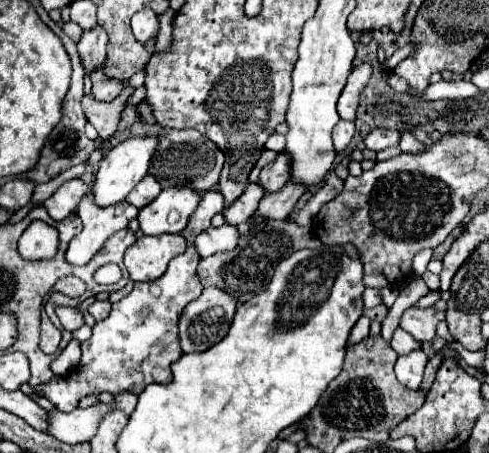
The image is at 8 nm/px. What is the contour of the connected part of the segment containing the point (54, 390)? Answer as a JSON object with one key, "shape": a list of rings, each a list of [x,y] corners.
{"shape":[[[209,191],[203,195],[197,211],[191,215],[189,225],[181,233],[187,241],[187,251],[169,263],[169,269],[157,281],[135,283],[133,291],[113,305],[111,315],[93,325],[93,335],[83,343],[83,357],[79,367],[65,375],[53,377],[37,389],[47,397],[59,411],[71,411],[83,397],[101,393],[135,393],[141,395],[149,383],[171,383],[171,365],[183,355],[179,343],[177,321],[187,303],[197,299],[203,291],[197,279],[197,263],[201,257],[195,253],[195,237],[211,225],[211,217],[225,209],[223,195],[219,191]]]}

